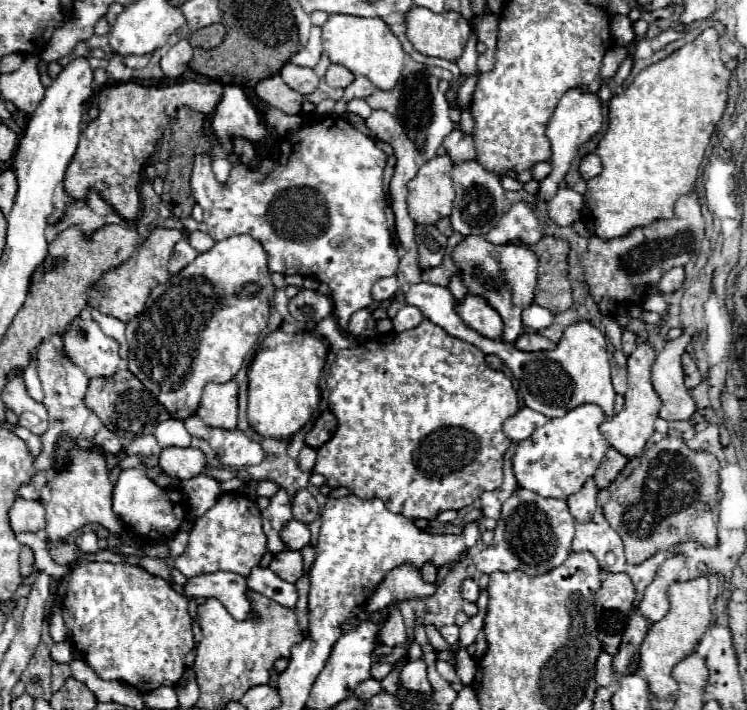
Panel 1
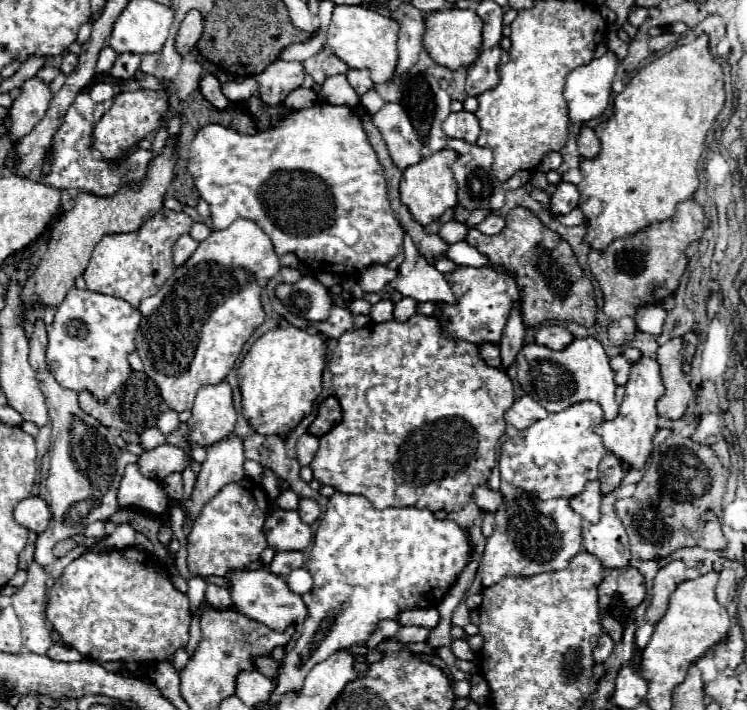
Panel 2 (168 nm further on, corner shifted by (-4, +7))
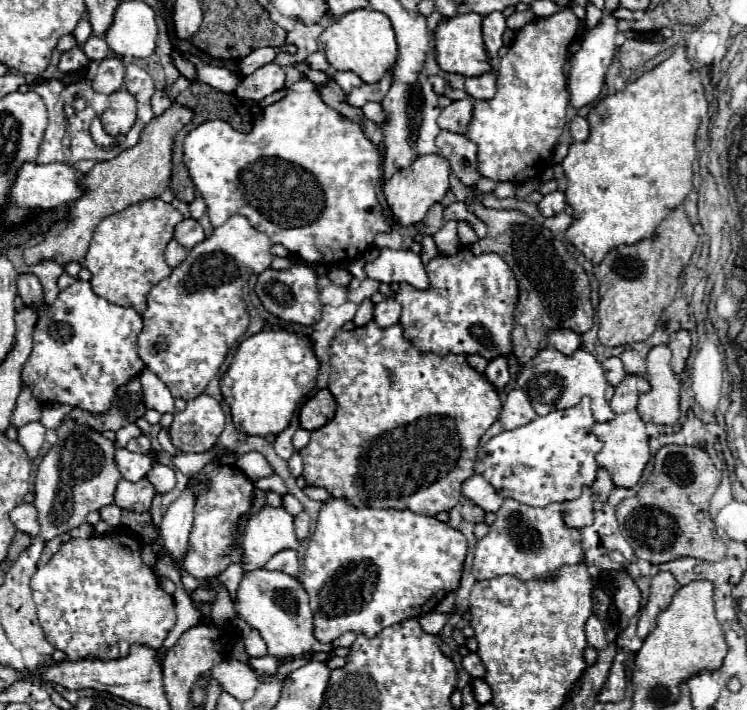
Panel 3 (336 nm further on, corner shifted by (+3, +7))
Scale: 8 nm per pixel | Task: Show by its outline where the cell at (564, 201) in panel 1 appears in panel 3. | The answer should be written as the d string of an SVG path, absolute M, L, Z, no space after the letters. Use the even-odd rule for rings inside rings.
M554 191L554 193L548 193L544 195L544 199L538 203L538 209L544 217L552 217L552 215L558 215L562 213L566 207L566 195L564 191Z

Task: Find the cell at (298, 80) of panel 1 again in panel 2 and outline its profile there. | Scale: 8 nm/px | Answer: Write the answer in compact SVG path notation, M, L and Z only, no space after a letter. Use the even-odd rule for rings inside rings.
M273 61L265 67L263 73L255 75L255 81L259 85L259 95L269 105L279 105L283 99L297 87L301 87L305 77L305 69L297 61Z

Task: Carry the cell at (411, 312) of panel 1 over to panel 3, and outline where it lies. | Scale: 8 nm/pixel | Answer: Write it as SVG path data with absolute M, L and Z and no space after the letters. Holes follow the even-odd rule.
M386 297L384 301L380 301L374 309L374 321L378 323L378 327L390 327L394 323L398 323L400 319L400 303L394 297Z

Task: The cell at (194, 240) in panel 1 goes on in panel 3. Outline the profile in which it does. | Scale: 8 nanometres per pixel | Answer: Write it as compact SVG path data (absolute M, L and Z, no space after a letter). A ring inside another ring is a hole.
M184 219L182 223L176 225L174 239L180 245L184 245L186 249L192 249L196 243L200 243L204 239L204 229L200 227L200 223L196 219Z

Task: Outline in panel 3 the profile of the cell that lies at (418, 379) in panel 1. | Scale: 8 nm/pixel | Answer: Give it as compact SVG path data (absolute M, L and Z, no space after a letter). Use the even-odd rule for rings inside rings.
M370 321L352 331L340 331L330 345L330 369L328 389L338 409L332 421L312 431L310 443L300 451L306 483L324 485L332 497L348 499L354 507L410 509L420 515L450 511L462 497L460 485L474 475L480 437L498 421L500 391L466 363L466 355L422 353L404 339L400 323L382 329Z

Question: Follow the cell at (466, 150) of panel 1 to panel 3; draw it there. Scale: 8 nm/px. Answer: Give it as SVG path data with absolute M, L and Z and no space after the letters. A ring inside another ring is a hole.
M452 101L442 109L438 117L438 127L452 133L466 133L468 123L472 119L472 103L470 101Z

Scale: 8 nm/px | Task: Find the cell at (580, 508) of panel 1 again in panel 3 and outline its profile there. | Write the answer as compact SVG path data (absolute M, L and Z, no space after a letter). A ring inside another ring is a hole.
M584 487L582 495L574 501L564 501L562 503L562 515L568 527L586 527L592 523L592 513L594 513L594 503L592 503L592 493L590 487Z

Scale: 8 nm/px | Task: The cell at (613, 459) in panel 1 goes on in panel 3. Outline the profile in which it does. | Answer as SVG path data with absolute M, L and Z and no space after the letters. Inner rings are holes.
M600 467L598 473L596 473L596 481L592 483L592 497L594 497L594 501L604 503L608 499L608 495L610 495L612 489L614 489L612 477L608 475L608 471L604 467Z

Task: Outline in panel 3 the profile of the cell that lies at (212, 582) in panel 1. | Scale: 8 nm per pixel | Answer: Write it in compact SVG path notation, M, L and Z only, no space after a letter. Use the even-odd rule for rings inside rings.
M254 569L244 573L234 601L236 615L244 619L252 629L258 629L268 645L268 655L278 657L280 663L292 661L306 651L332 651L332 645L322 645L312 635L312 611L308 607L308 595L298 579L280 571Z

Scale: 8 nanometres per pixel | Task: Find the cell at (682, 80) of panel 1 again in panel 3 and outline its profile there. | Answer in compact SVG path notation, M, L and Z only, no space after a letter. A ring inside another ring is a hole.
M678 47L674 49L674 53L664 59L660 65L656 65L654 69L650 71L644 71L636 81L630 81L624 85L624 89L616 91L614 95L608 95L604 97L596 107L592 107L590 115L586 117L588 123L590 123L590 137L588 141L584 143L572 143L570 149L568 149L568 155L562 159L562 169L568 177L568 187L566 187L566 201L568 205L574 209L574 223L570 225L570 229L566 231L566 237L568 241L586 257L590 259L592 263L600 263L604 259L604 255L612 249L612 247L620 247L620 245L632 245L640 239L648 239L654 235L656 227L660 225L660 221L672 211L676 209L684 199L686 195L692 191L692 163L696 159L696 131L698 131L698 125L702 121L702 117L708 113L708 101L706 101L706 93L704 93L704 85L700 81L700 73L692 67L690 59L686 57L686 47Z

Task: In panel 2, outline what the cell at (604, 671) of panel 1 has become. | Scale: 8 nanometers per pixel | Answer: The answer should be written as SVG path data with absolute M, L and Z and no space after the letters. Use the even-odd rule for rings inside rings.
M603 633L603 635L599 637L599 643L597 643L595 651L593 651L593 657L595 657L595 661L597 661L597 663L603 663L603 661L605 661L605 659L611 655L613 647L615 647L613 639L611 639L607 633Z

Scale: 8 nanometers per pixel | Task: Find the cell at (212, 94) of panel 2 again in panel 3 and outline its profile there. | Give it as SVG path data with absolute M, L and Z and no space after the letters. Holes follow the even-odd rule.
M176 51L172 53L172 57L174 57L174 65L180 71L180 75L184 75L188 81L196 81L196 69L194 69L194 65L190 61L182 59L180 53L176 53Z

